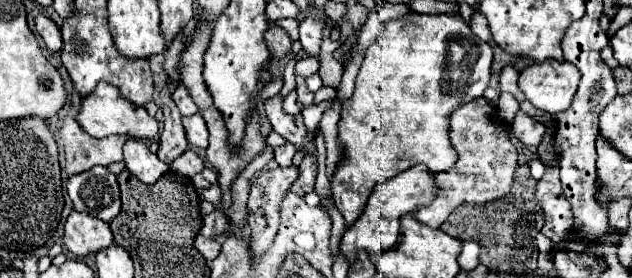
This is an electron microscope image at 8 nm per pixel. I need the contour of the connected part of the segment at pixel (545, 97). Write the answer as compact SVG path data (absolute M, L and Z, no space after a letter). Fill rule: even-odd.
M533 62L519 74L519 88L527 100L549 114L563 112L571 106L579 84L577 66L571 62Z

